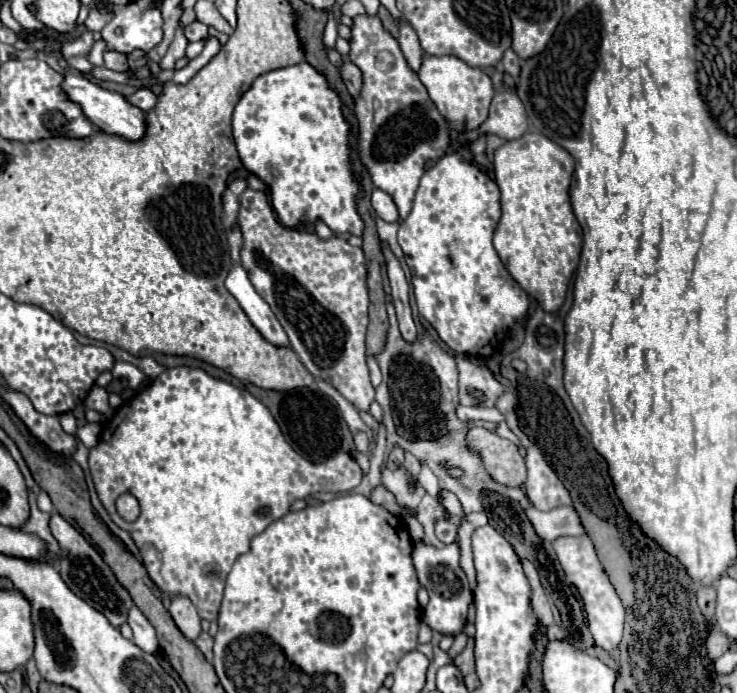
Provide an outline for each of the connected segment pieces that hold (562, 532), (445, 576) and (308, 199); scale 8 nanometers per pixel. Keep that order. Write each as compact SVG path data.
M535 507L527 509L527 517L531 519L539 537L547 541L555 541L559 537L575 537L583 535L585 529L579 521L579 515L573 507L557 507L553 511L537 511Z
M415 543L413 545L413 563L417 569L417 575L421 579L421 585L427 587L429 591L429 603L423 611L423 621L433 629L443 635L459 635L463 633L467 625L467 611L469 603L473 601L469 583L465 573L459 567L459 545L451 543L441 549L431 547L427 543Z
M303 61L293 67L261 75L233 111L233 135L245 169L261 177L271 189L271 203L283 225L295 227L303 221L315 223L315 217L321 217L335 235L363 233L363 221L355 209L357 183L351 177L349 163L349 125L343 119L337 93L329 89L327 79L309 63Z

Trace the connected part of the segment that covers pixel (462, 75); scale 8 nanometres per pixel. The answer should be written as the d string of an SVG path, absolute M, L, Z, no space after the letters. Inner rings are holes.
M423 53L419 79L427 87L429 97L435 101L441 115L445 115L455 129L475 129L487 119L487 111L493 99L493 81L491 77L477 67L469 67L465 61L457 57L435 57Z

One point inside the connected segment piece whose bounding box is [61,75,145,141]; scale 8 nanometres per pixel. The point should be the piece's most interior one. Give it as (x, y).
(109, 111)

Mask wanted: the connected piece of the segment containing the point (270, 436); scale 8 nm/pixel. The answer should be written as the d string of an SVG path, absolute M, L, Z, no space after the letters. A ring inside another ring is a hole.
M173 367L173 369L167 369L163 371L145 391L141 391L131 403L119 407L115 411L115 415L107 421L107 425L103 427L103 433L101 433L101 439L99 439L99 445L91 449L91 455L89 455L89 469L91 469L91 475L93 475L93 483L95 483L95 489L99 493L99 499L101 503L105 505L105 509L109 511L111 519L115 521L115 525L119 525L121 529L125 529L137 543L139 551L141 551L141 557L143 557L143 565L149 573L149 577L157 583L157 587L167 593L169 597L175 597L175 595L187 595L193 605L197 607L197 613L201 619L207 621L213 621L217 619L221 599L223 599L223 587L225 587L225 579L227 579L227 573L231 571L235 559L239 555L243 555L245 551L249 551L249 543L255 535L259 535L265 527L269 527L273 521L281 519L291 503L295 499L303 499L311 493L319 493L319 491L329 491L329 493L347 493L351 491L353 487L357 487L361 483L361 469L359 465L355 463L355 459L349 455L349 453L334 453L333 457L325 459L322 462L313 462L310 459L303 459L301 455L297 455L297 451L293 451L293 447L285 441L277 421L273 419L273 415L269 413L269 409L259 401L255 399L251 393L247 393L245 389L239 389L239 387L233 387L231 383L227 381L221 381L221 379L215 379L211 375L207 375L203 369L193 369L193 367ZM121 493L131 493L137 497L139 505L141 505L141 515L137 521L133 523L127 523L125 519L121 519L115 511L115 499L121 495Z

